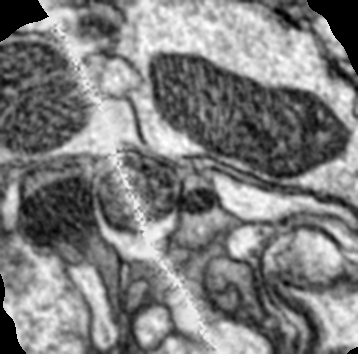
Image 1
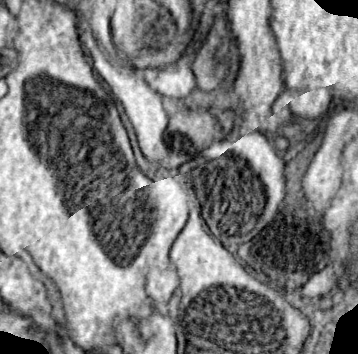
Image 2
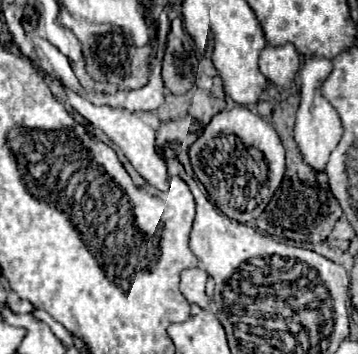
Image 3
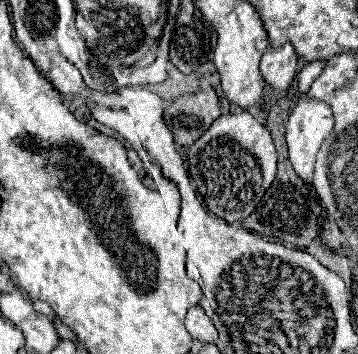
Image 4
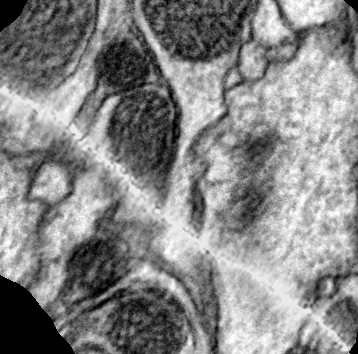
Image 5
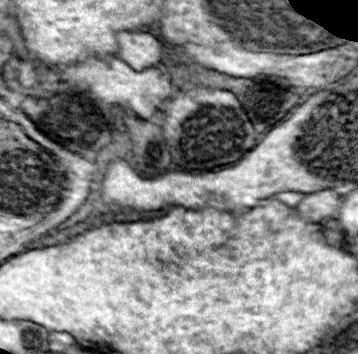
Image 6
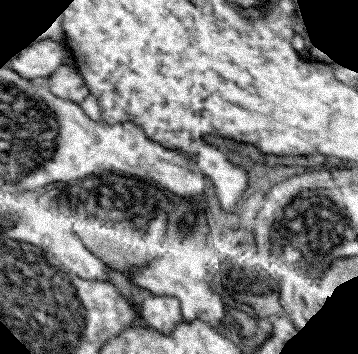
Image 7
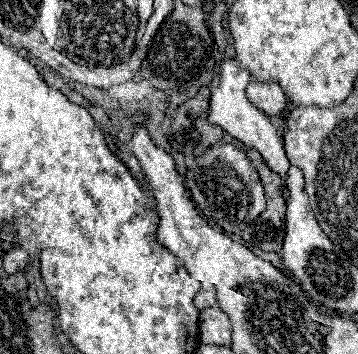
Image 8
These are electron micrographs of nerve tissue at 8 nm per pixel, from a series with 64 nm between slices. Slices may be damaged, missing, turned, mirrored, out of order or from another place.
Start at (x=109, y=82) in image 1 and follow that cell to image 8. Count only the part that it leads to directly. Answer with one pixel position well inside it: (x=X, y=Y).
(x=215, y=329)

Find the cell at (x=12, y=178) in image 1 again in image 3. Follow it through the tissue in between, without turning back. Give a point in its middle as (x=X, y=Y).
(x=343, y=231)

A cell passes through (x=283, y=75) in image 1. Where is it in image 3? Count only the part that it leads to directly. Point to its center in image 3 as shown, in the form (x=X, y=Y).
(x=80, y=249)

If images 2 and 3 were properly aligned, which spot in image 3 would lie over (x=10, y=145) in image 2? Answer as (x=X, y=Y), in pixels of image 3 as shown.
(x=11, y=204)

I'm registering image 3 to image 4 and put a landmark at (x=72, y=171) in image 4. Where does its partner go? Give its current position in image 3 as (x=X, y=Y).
(x=67, y=173)

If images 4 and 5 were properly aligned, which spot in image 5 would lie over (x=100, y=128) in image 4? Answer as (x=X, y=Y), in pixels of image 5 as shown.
(x=208, y=277)

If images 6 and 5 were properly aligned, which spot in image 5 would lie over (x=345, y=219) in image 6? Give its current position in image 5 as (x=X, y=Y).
(x=274, y=37)

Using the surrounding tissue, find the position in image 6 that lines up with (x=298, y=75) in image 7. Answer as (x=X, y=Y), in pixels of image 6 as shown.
(x=103, y=323)

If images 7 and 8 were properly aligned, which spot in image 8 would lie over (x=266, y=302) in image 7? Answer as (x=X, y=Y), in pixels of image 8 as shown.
(x=184, y=17)

